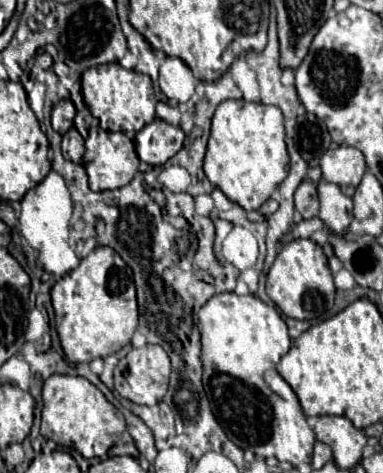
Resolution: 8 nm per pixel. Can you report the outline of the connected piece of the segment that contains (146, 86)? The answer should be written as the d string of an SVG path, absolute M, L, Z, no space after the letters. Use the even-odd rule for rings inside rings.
M106 63L98 67L90 67L81 73L78 80L86 108L94 117L100 119L100 127L106 131L122 131L130 139L154 121L156 97L152 89L152 79L138 71L126 71L118 63Z

